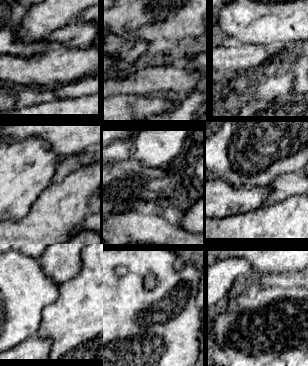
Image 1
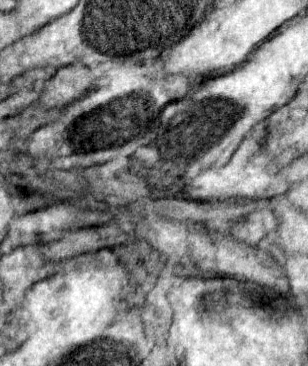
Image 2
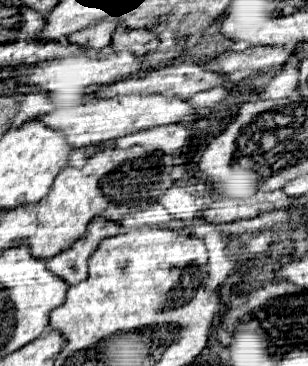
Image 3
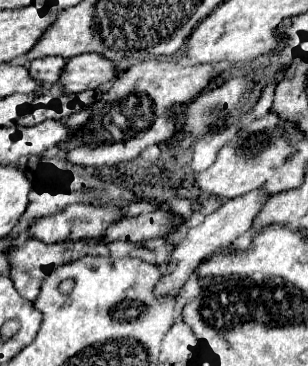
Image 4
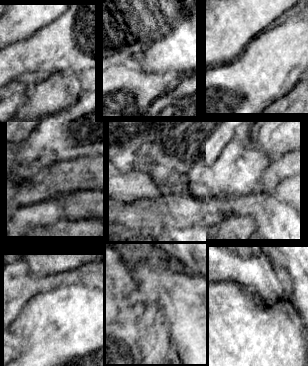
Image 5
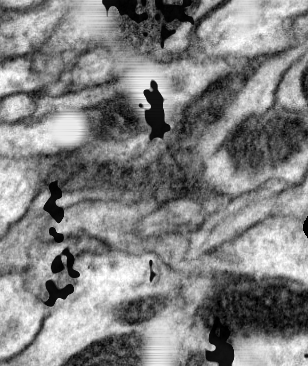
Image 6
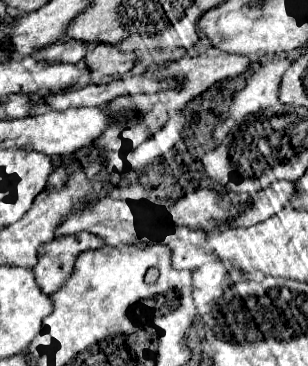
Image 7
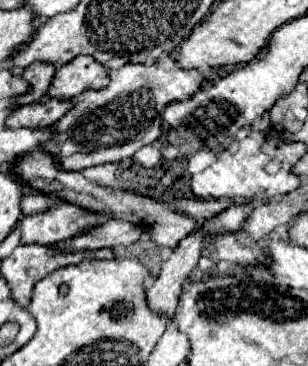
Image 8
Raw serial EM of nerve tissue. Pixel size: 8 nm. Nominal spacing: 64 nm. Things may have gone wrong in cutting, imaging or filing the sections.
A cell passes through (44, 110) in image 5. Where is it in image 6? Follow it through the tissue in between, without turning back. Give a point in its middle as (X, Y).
(95, 66)

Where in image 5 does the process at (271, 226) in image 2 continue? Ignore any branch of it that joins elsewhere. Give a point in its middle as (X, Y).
(238, 230)

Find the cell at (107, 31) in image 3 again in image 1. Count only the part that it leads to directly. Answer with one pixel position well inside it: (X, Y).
(79, 34)

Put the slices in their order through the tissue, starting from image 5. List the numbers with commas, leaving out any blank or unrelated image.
5, 2, 8, 4, 6, 7, 1, 3

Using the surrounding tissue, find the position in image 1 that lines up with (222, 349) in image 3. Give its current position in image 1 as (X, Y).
(225, 355)

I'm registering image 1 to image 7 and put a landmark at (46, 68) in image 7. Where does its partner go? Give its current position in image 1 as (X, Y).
(41, 60)

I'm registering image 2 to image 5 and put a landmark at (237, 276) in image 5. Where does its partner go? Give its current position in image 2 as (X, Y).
(234, 273)

